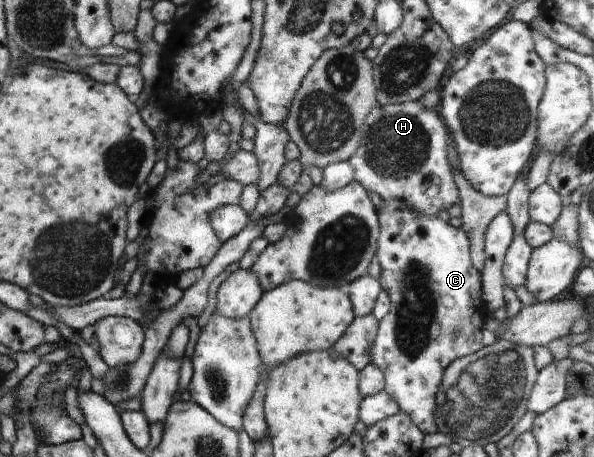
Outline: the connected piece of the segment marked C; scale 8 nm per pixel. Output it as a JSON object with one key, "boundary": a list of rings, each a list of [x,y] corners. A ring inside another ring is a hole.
{"boundary":[[[382,199],[381,205],[376,209],[378,216],[378,223],[380,226],[378,241],[376,246],[376,255],[381,266],[380,277],[378,278],[379,284],[382,290],[385,290],[390,298],[390,309],[382,318],[378,321],[377,336],[375,342],[370,350],[370,362],[373,363],[383,374],[385,375],[384,391],[393,397],[393,400],[398,404],[401,413],[405,413],[416,424],[423,436],[430,435],[438,432],[436,425],[436,394],[440,387],[442,376],[444,375],[445,369],[455,359],[466,357],[467,355],[477,352],[481,347],[483,329],[482,325],[486,317],[490,315],[487,310],[486,302],[482,297],[482,274],[473,266],[470,259],[470,242],[467,238],[466,232],[463,232],[461,227],[456,228],[450,225],[447,221],[443,221],[439,216],[428,215],[419,212],[414,209],[410,204],[405,201],[397,199]]]}

